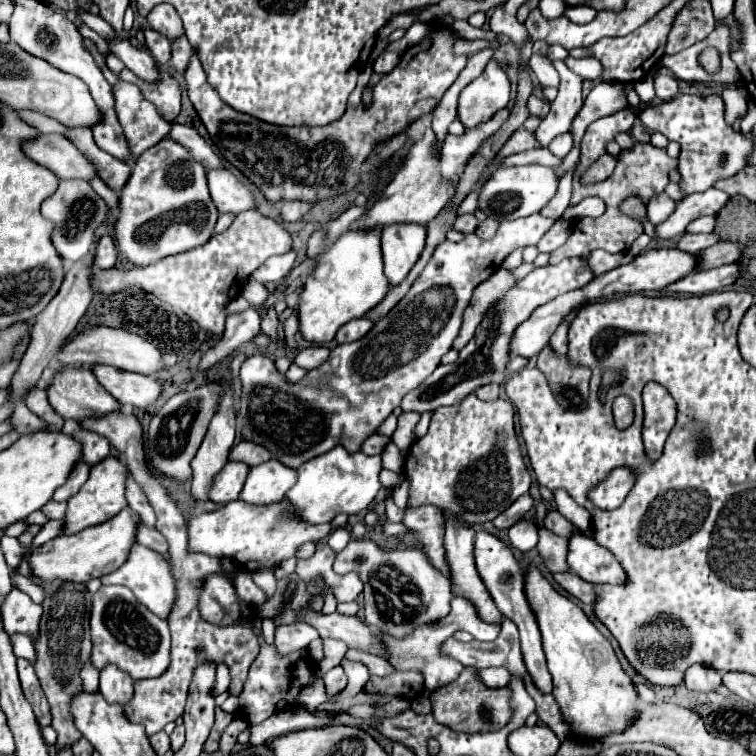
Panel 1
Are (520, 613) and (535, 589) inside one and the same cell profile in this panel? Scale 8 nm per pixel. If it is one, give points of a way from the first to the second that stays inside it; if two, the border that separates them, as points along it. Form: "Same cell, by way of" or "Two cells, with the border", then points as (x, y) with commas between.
Two cells, with the border (523, 568), (524, 593), (534, 612), (534, 617), (536, 617), (541, 633), (541, 642), (547, 661), (547, 668), (553, 677), (553, 686)

